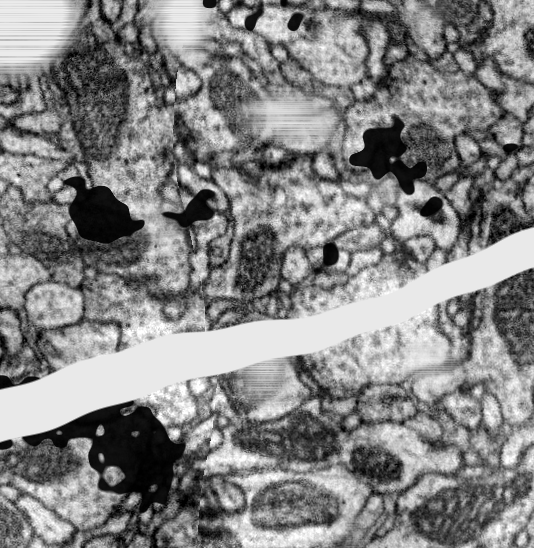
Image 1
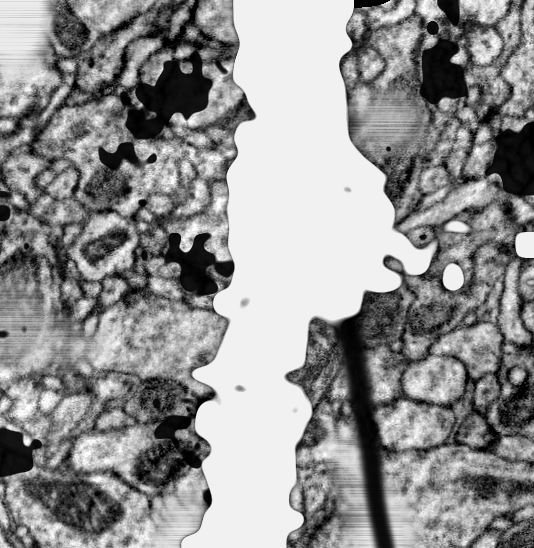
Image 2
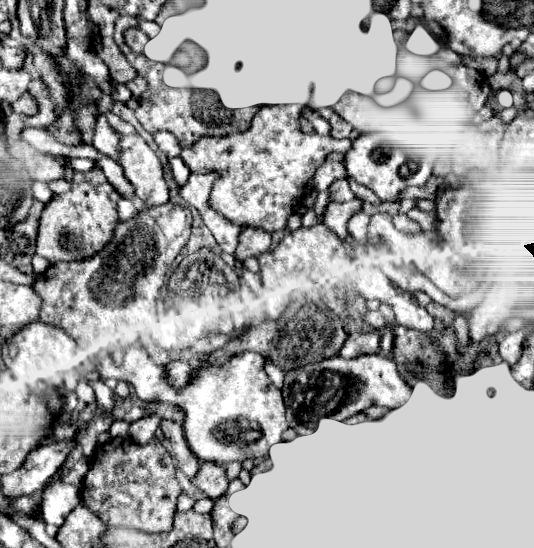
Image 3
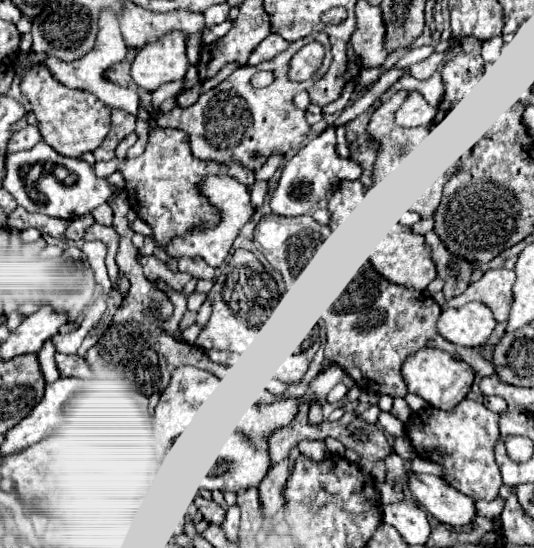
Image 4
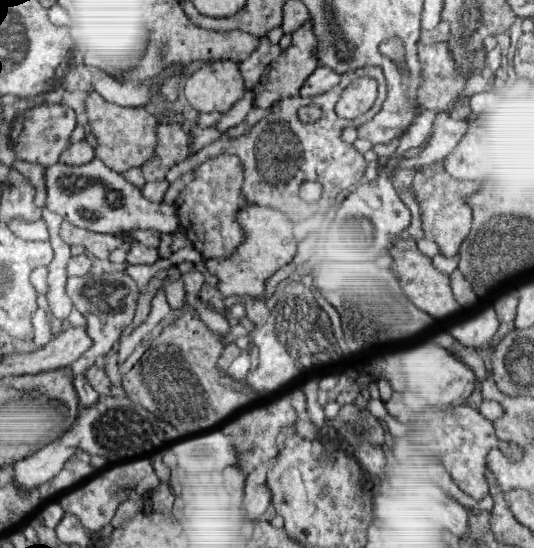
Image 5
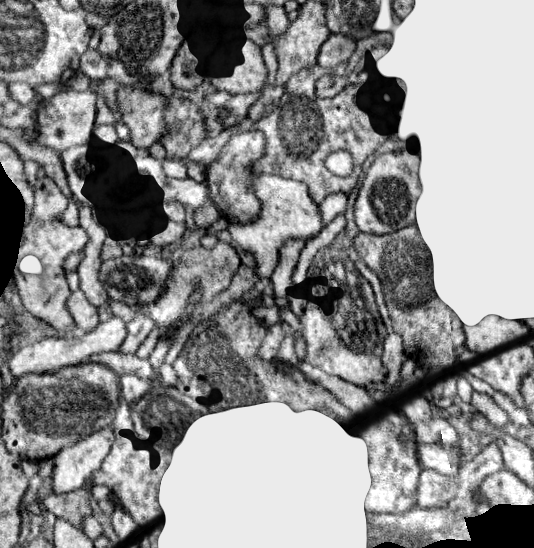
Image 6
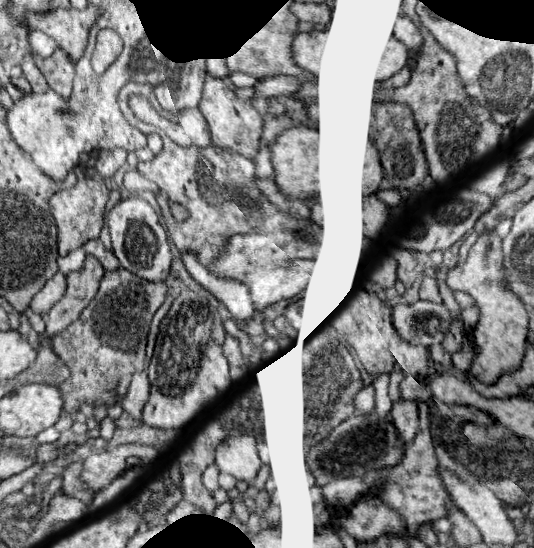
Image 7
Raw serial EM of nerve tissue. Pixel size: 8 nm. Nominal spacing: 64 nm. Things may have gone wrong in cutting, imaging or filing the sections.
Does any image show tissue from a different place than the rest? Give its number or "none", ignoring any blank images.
none

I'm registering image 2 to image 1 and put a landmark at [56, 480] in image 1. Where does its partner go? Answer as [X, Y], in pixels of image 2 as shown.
[462, 508]

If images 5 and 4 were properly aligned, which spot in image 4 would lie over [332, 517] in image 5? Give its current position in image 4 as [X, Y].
[337, 519]

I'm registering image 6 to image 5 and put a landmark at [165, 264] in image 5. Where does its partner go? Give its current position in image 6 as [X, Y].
[196, 241]

